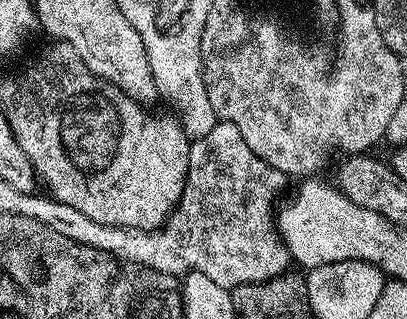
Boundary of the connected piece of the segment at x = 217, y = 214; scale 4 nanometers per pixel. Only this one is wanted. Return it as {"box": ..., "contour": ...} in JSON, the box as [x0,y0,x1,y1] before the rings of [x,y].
{"box":[123,121,290,289],"contour":[[[218,121],[214,129],[206,133],[206,137],[191,140],[188,149],[188,179],[184,183],[182,197],[172,208],[168,220],[155,231],[125,230],[123,258],[137,267],[149,267],[177,277],[189,271],[197,271],[210,277],[214,285],[229,289],[247,283],[270,281],[283,275],[289,270],[290,256],[274,226],[272,202],[276,195],[283,193],[284,183],[285,175],[266,165],[266,161],[252,152],[234,125]]]}

